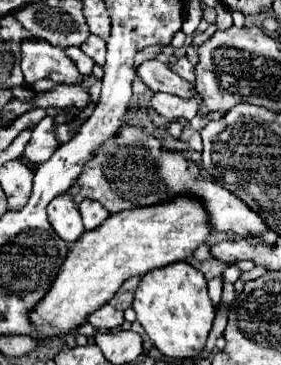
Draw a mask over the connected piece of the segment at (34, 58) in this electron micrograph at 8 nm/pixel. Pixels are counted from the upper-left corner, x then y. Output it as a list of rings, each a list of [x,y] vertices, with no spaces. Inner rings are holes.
[[[27,38],[21,42],[21,68],[27,86],[41,78],[51,78],[53,82],[61,84],[83,82],[83,76],[79,76],[77,68],[61,48],[55,48],[49,42],[37,38]]]

